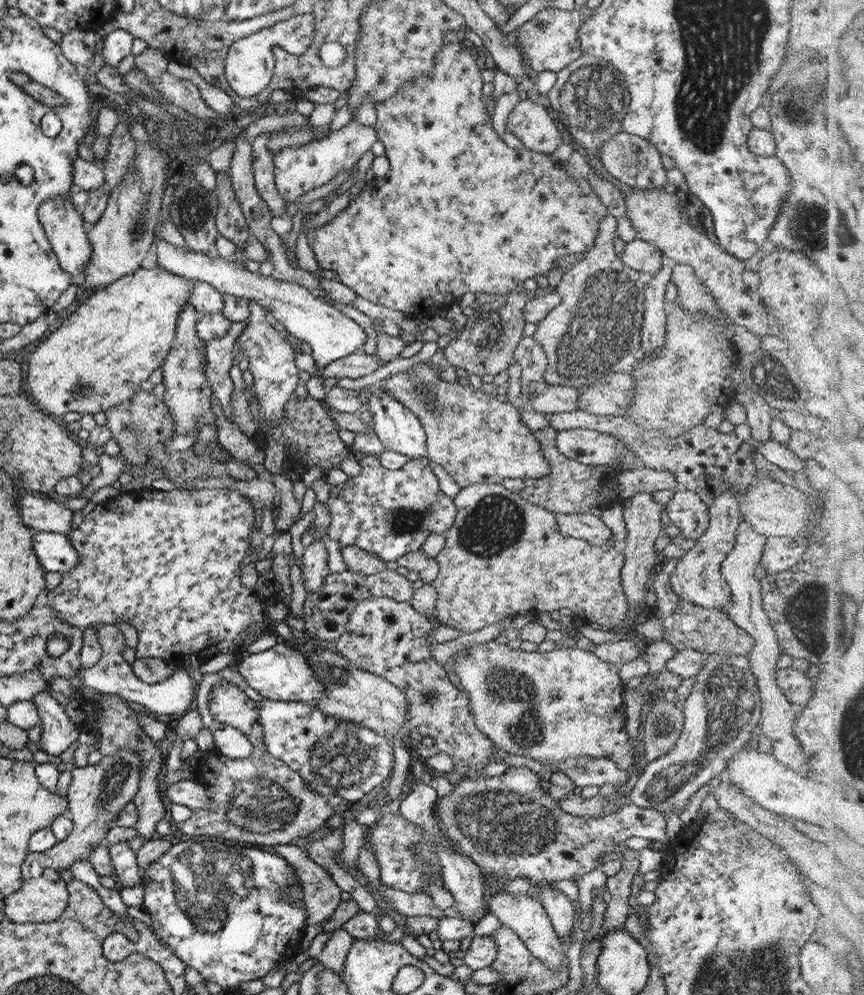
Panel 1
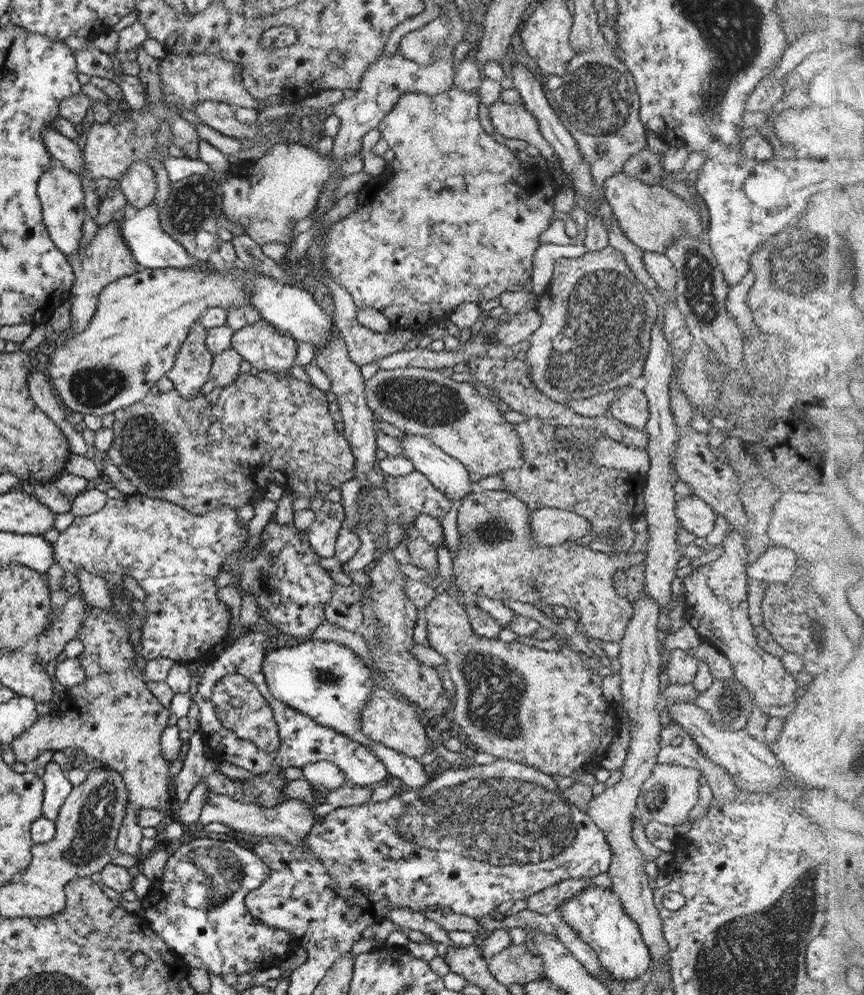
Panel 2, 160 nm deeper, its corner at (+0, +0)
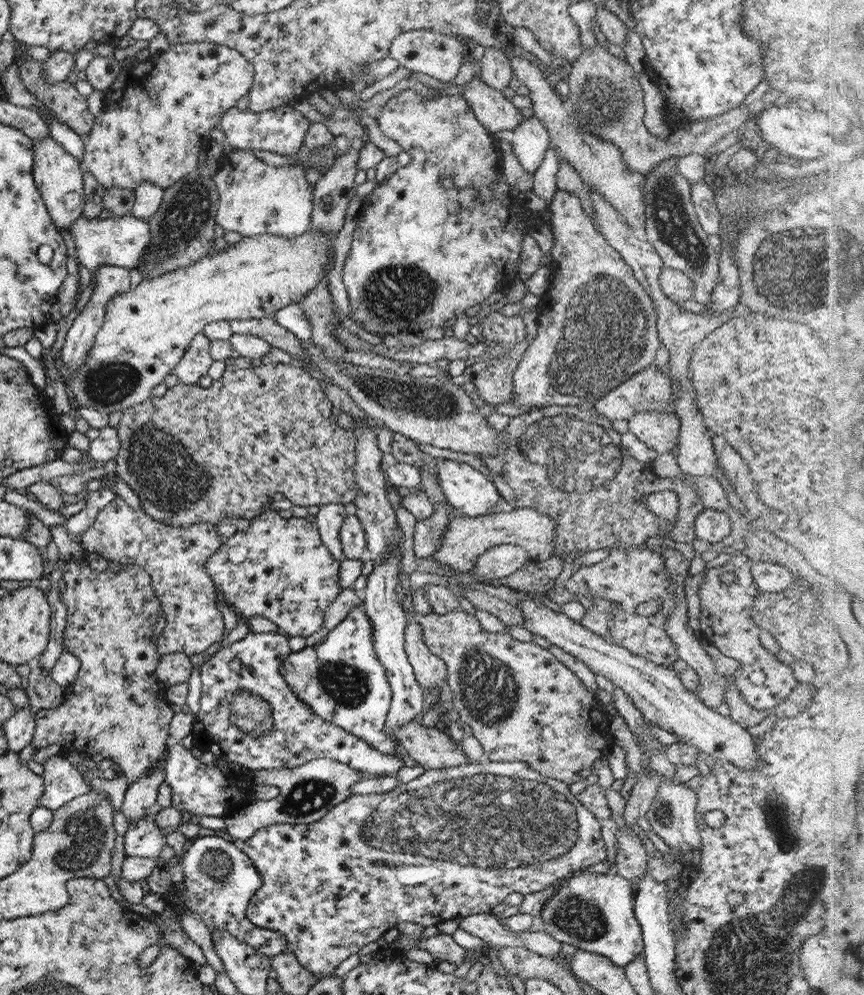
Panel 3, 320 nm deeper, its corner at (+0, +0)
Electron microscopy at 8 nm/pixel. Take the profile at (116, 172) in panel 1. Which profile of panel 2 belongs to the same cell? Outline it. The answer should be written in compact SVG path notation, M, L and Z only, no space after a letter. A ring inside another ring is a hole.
M136 160L117 180L129 209L143 209L150 205L155 196L155 173L147 162Z

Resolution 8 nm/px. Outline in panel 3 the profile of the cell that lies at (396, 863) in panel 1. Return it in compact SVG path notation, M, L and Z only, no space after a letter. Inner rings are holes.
M480 760L479 762L463 764L461 766L449 766L443 767L441 769L424 769L423 773L414 780L407 781L402 784L398 784L395 788L389 790L389 792L384 792L381 794L356 794L349 795L343 802L336 804L335 807L331 808L320 820L311 822L309 824L286 824L279 823L275 825L270 825L263 828L258 828L257 832L254 832L247 840L243 841L242 851L243 854L247 855L247 858L251 861L251 864L255 867L258 872L259 878L261 879L261 884L259 888L253 893L253 896L248 900L244 915L247 920L251 921L251 924L257 926L257 928L271 930L274 933L279 933L284 936L286 940L286 948L291 952L297 963L299 963L305 970L308 970L314 977L323 978L329 976L330 972L336 968L336 966L343 960L347 959L349 956L356 954L362 946L366 946L369 942L377 940L381 937L384 932L387 932L391 927L395 927L399 922L415 922L420 924L422 927L433 926L438 922L443 922L443 920L454 919L457 920L459 917L464 917L472 914L479 913L489 913L491 908L496 904L502 903L505 900L507 894L527 894L532 892L537 892L547 888L547 886L555 883L556 881L565 878L571 871L578 871L579 869L586 869L587 867L597 864L605 859L605 846L603 845L603 840L601 839L601 833L599 832L600 826L597 823L593 814L589 813L588 810L576 799L576 796L571 794L568 789L568 784L561 782L560 780L555 780L551 777L543 776L539 774L536 770L529 768L523 762L517 761L487 761Z

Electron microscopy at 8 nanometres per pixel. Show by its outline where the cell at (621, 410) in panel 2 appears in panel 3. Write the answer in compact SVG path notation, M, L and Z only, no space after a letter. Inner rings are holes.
M642 410L627 421L628 430L656 453L667 454L678 445L680 420L676 414L667 412L662 417L657 412Z

